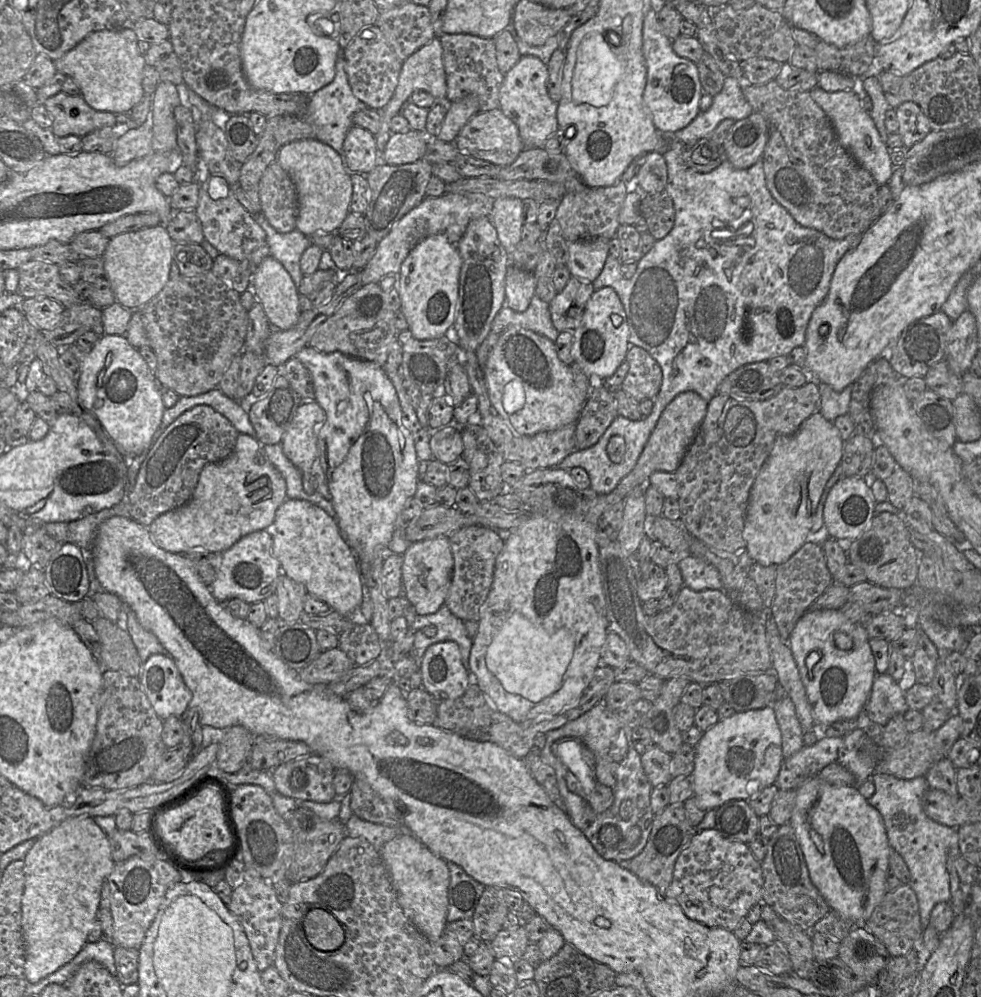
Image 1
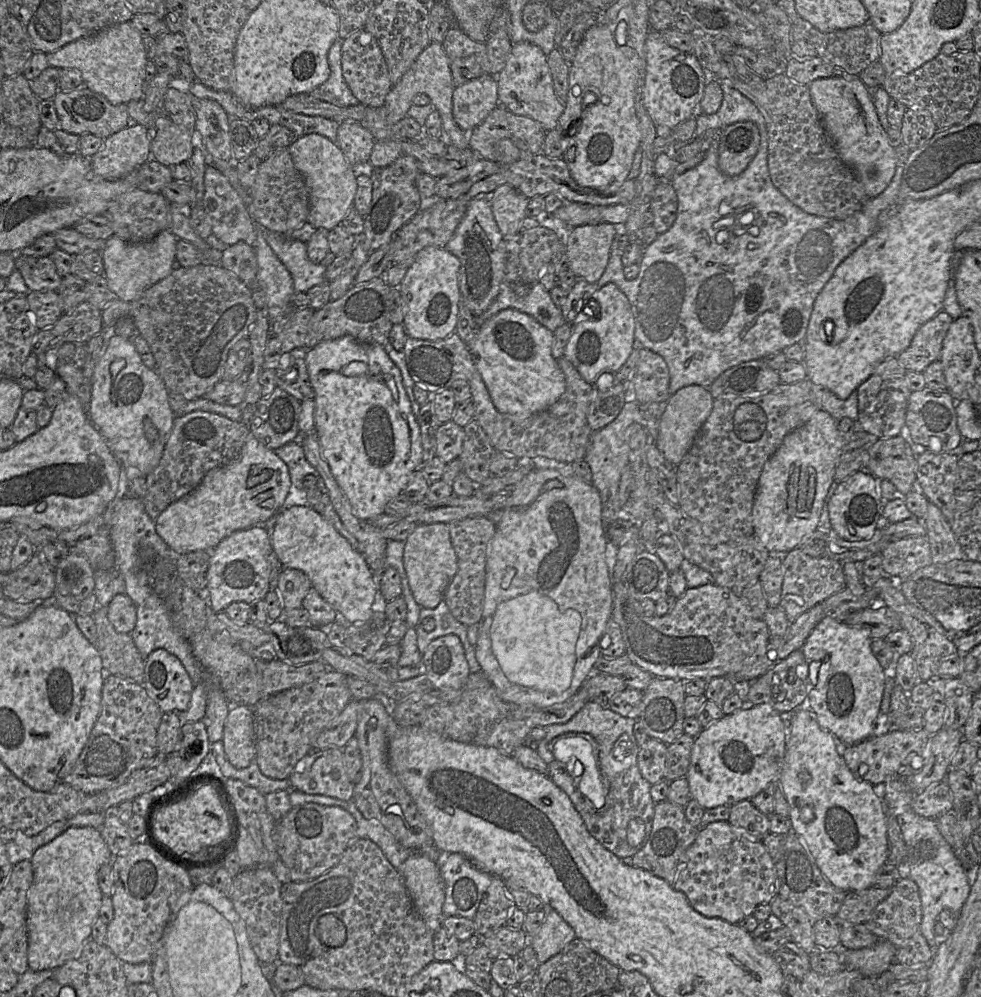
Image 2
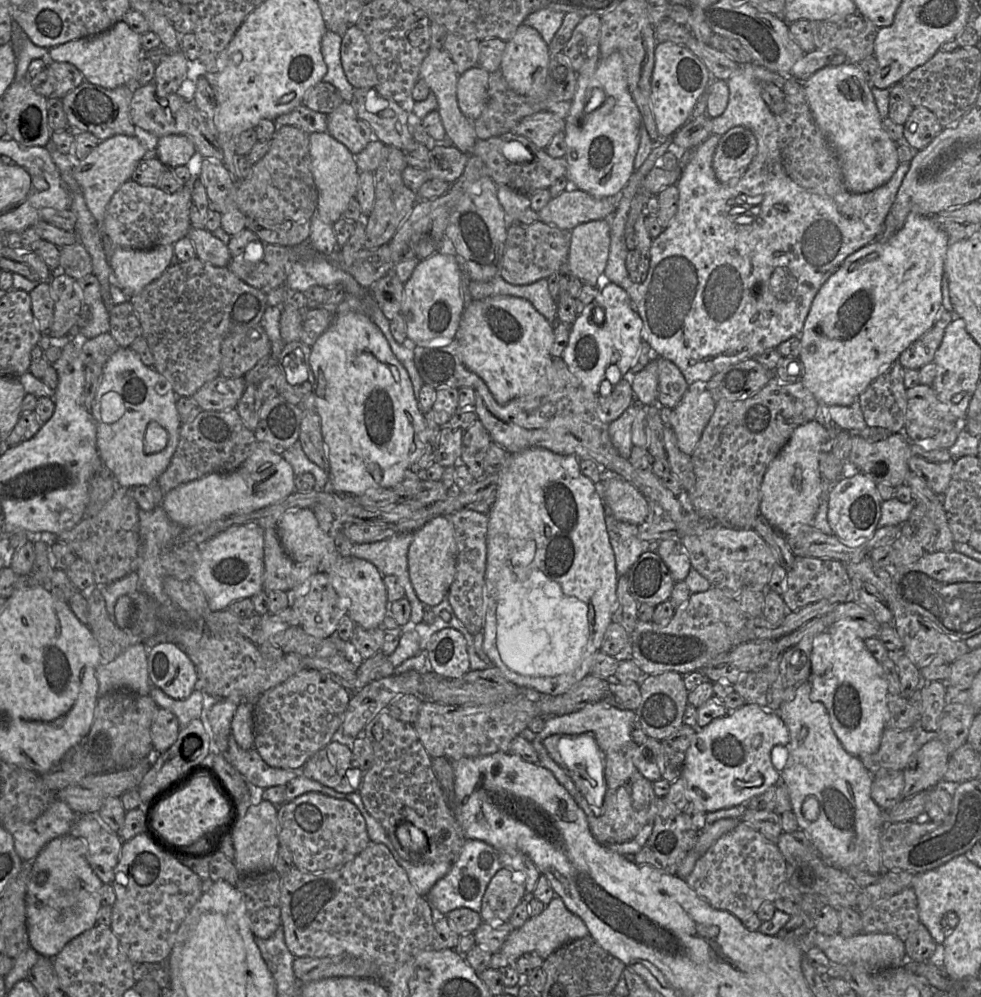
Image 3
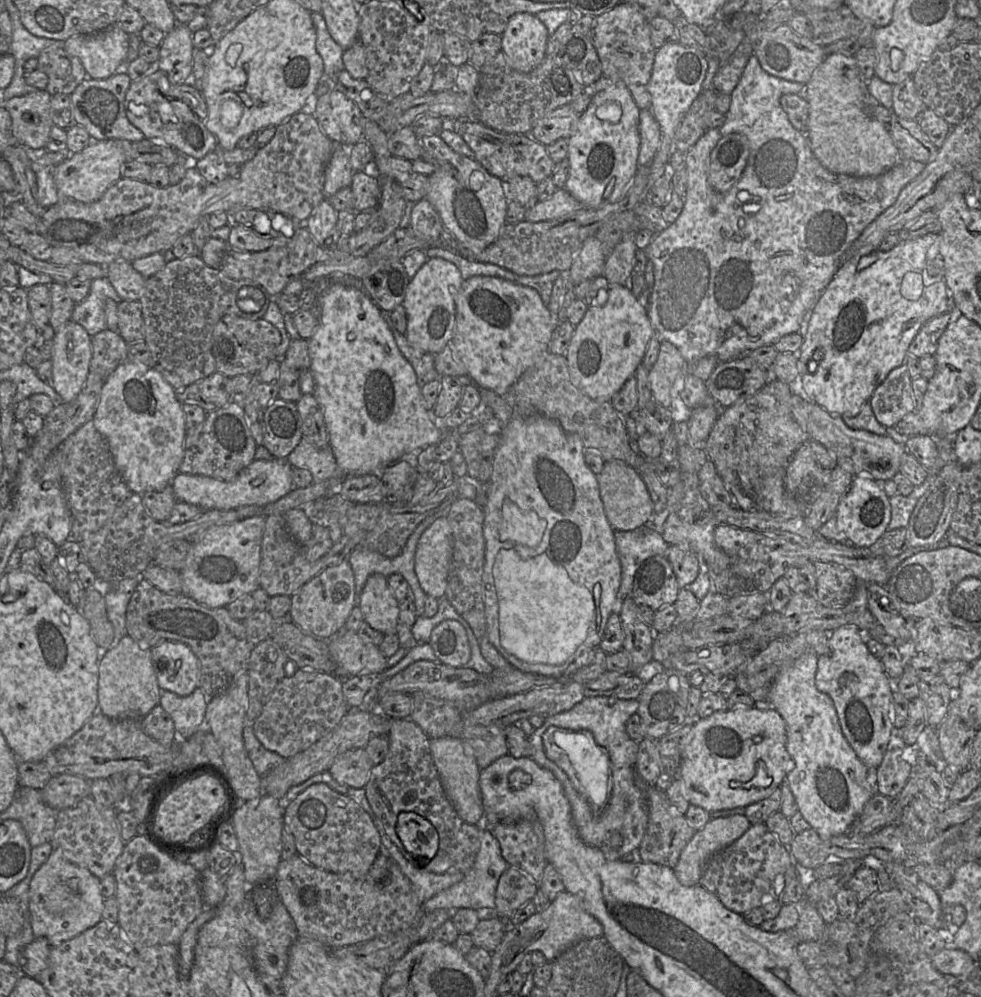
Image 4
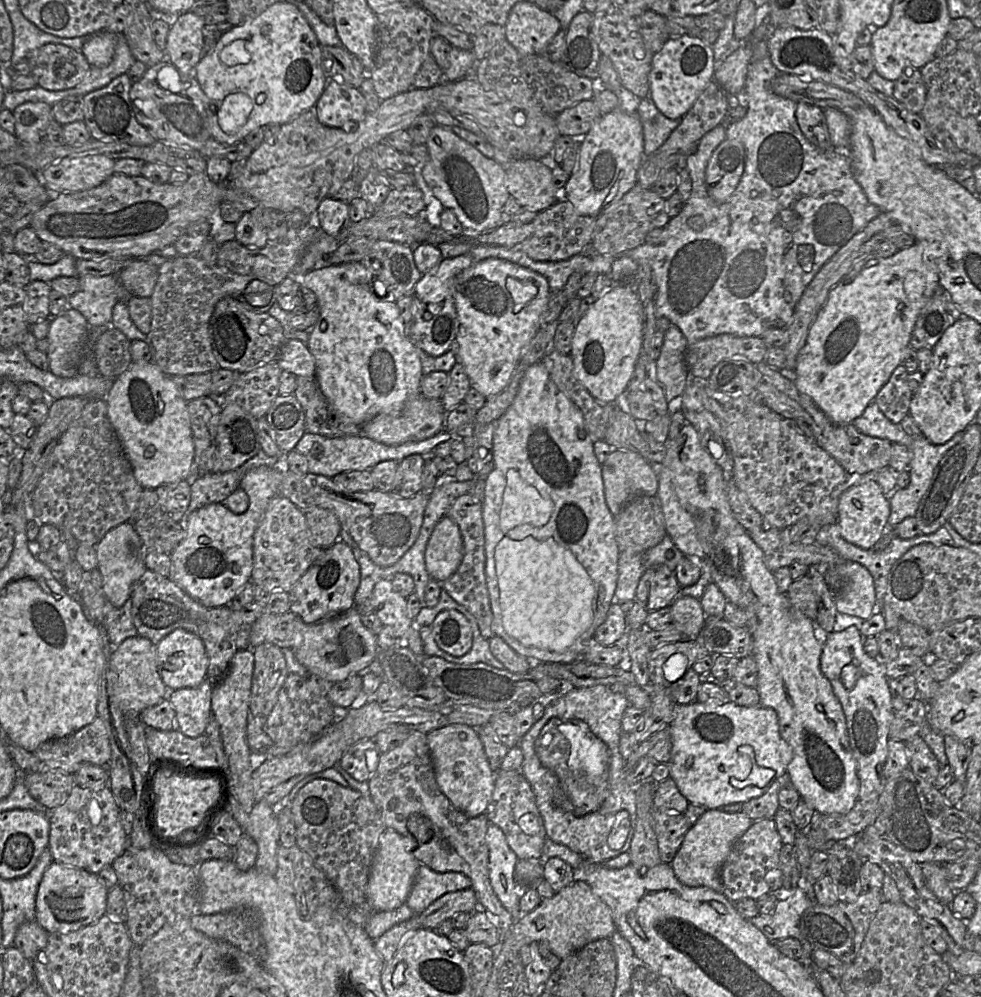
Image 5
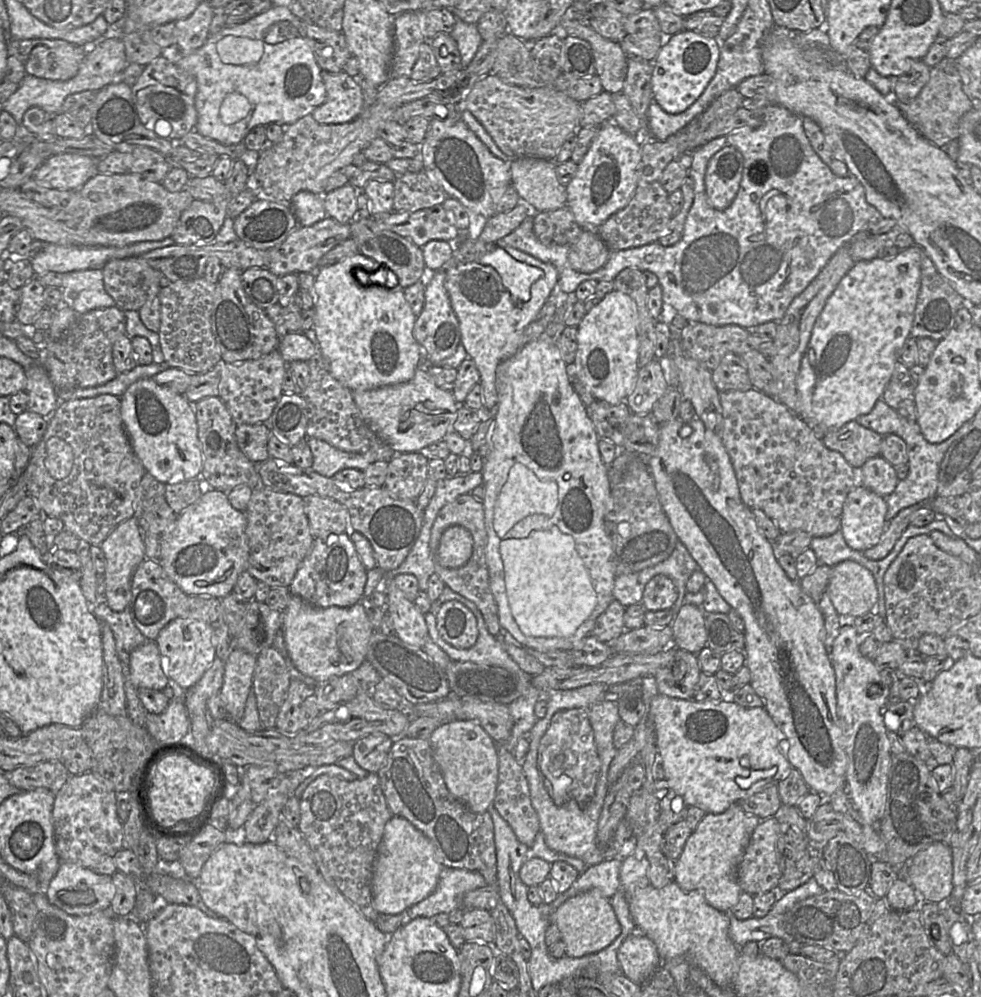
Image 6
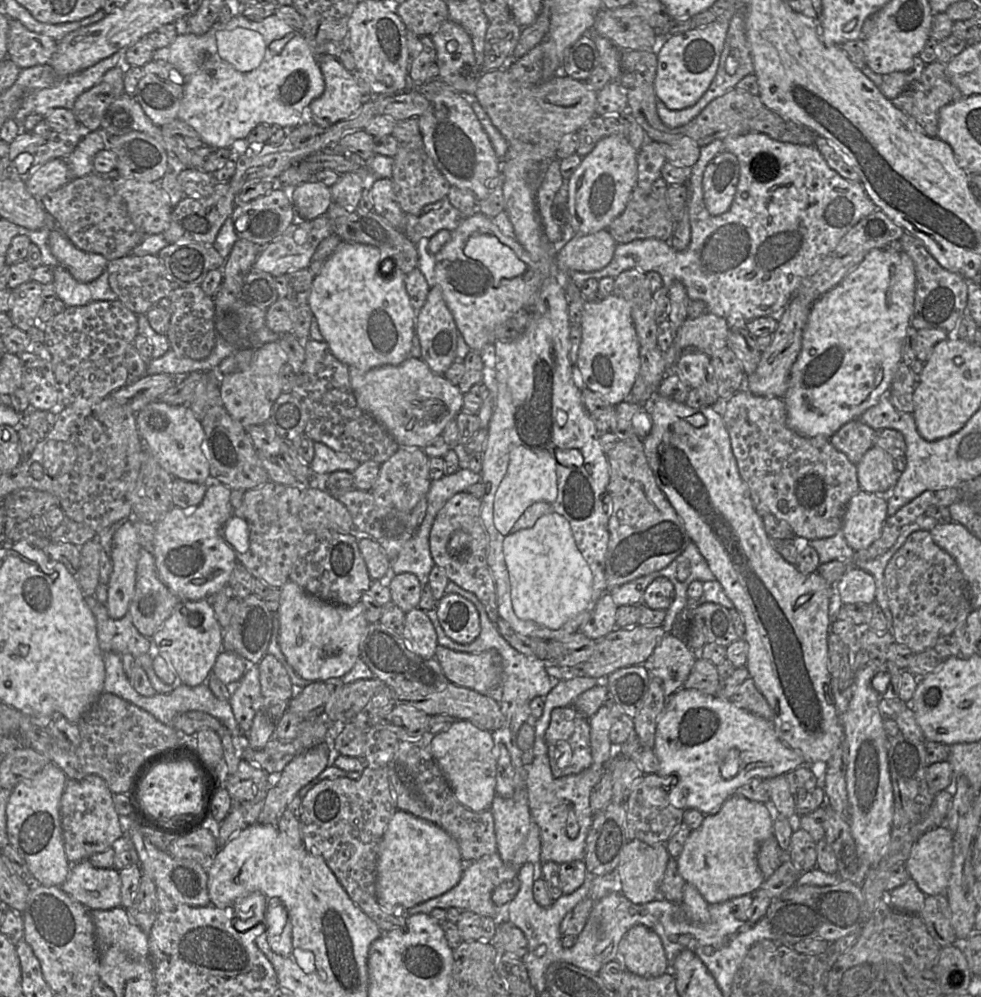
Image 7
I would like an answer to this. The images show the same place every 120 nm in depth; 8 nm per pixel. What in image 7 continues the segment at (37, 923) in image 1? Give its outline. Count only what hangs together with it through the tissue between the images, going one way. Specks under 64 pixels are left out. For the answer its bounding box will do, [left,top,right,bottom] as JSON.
[61,860,121,910]

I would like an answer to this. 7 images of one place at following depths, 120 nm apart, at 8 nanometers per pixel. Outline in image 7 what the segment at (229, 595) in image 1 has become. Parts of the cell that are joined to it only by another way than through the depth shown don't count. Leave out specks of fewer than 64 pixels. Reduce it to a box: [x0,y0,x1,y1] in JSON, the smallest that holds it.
[152,479,237,601]

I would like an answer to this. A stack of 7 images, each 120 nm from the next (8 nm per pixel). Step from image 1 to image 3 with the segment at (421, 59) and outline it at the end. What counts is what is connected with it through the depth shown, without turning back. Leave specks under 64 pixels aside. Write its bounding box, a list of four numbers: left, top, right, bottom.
[419,47,478,154]

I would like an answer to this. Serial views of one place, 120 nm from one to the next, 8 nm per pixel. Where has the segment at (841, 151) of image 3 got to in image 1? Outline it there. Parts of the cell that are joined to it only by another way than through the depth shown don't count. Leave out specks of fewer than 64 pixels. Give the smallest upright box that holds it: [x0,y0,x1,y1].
[810,86,894,185]

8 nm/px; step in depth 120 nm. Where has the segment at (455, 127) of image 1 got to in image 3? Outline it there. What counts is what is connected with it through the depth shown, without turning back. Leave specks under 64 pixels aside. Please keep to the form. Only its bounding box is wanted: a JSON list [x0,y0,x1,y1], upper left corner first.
[456,65,489,121]

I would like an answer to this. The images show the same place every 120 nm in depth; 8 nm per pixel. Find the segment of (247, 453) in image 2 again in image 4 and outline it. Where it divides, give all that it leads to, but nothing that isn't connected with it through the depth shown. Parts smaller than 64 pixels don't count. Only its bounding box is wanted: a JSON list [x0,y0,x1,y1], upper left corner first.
[171,458,294,510]

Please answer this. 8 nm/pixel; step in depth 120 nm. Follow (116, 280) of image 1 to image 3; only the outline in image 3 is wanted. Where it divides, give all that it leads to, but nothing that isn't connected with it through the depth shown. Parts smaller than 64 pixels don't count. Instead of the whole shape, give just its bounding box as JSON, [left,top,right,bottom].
[109,244,173,297]

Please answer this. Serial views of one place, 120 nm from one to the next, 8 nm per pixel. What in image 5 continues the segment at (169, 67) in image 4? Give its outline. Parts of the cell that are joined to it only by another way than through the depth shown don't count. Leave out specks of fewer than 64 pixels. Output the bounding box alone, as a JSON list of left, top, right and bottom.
[163,11,204,77]

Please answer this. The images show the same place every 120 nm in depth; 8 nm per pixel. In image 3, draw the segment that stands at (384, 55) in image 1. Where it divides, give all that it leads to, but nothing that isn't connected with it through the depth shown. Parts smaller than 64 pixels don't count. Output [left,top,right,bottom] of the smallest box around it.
[340,24,378,88]

